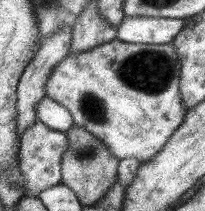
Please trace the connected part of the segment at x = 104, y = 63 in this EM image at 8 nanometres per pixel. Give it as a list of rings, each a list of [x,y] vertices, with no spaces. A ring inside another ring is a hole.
[[[110,40],[92,50],[80,51],[79,53],[68,53],[64,55],[64,58],[60,59],[54,65],[52,70],[49,70],[46,82],[44,82],[44,94],[50,100],[57,102],[60,106],[63,106],[69,113],[72,122],[76,126],[83,126],[89,133],[95,134],[96,138],[99,138],[111,151],[118,160],[123,158],[136,158],[139,164],[145,163],[153,154],[156,154],[157,150],[167,141],[167,138],[176,130],[176,127],[182,122],[185,112],[188,108],[185,108],[186,104],[179,95],[179,62],[177,56],[175,56],[174,48],[171,44],[132,44],[126,42],[120,42],[118,40]]]

